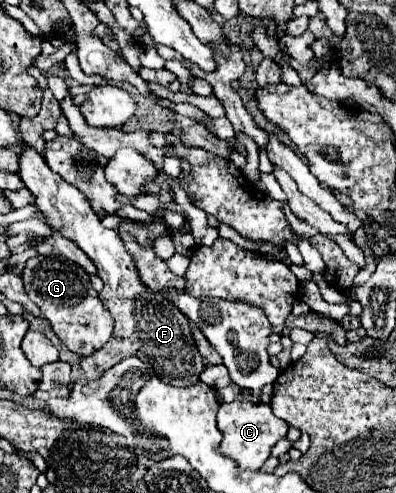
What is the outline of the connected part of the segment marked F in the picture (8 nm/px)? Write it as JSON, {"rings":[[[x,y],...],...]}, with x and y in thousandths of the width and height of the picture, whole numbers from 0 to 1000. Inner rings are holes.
{"rings":[[[66,292],[56,296],[51,312],[51,361],[86,398],[86,414],[106,430],[111,450],[131,467],[146,467],[162,483],[187,487],[187,495],[242,535],[247,560],[263,572],[247,604],[288,645],[288,677],[253,710],[207,726],[202,742],[217,767],[247,771],[303,730],[348,722],[419,779],[449,787],[495,779],[520,742],[490,698],[480,653],[470,653],[470,641],[449,637],[449,629],[439,629],[439,621],[429,621],[429,613],[404,592],[384,592],[369,576],[359,576],[359,568],[348,564],[343,531],[313,503],[303,475],[293,467],[263,462],[253,438],[232,426],[217,398],[187,385],[187,377],[177,377],[157,361],[146,361],[146,353],[136,353],[116,337],[106,312],[91,312]],[[323,633],[333,633],[333,645],[323,645]]]}

